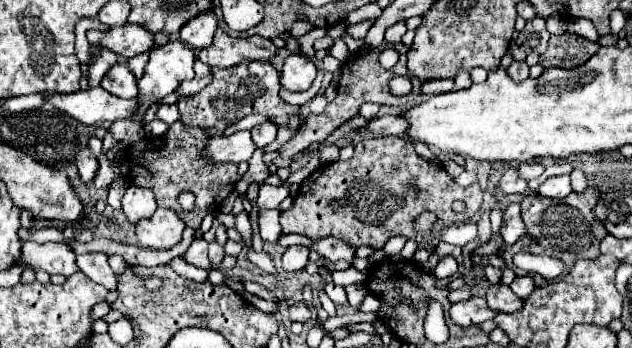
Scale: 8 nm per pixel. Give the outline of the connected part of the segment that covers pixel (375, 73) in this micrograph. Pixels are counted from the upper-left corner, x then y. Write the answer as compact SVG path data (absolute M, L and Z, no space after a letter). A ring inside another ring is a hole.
M399 44L399 62L391 68L391 70L385 70L385 68L381 68L381 64L379 64L379 50L373 50L373 52L369 52L369 54L361 54L359 58L353 58L353 60L347 60L345 64L343 64L343 68L341 68L341 80L339 80L339 84L337 84L337 98L331 102L331 104L327 104L327 108L321 112L321 114L309 114L305 120L303 120L303 124L297 128L297 132L291 136L291 140L287 142L287 144L283 144L281 148L277 148L277 152L279 152L279 156L281 158L293 158L295 154L299 154L303 148L307 148L307 146L311 146L311 144L319 144L319 142L323 142L335 128L339 128L345 120L349 120L349 118L353 118L357 112L359 112L359 106L363 104L363 102L377 102L377 104L391 104L391 106L397 106L397 104L407 104L407 102L411 102L417 94L419 94L419 86L421 86L421 80L419 78L411 78L409 76L409 70L407 70L407 50L405 50L405 46L403 44ZM395 76L407 76L407 78L411 78L411 82L413 82L413 90L407 94L407 96L393 96L391 92L389 92L389 80L391 78L395 78Z

